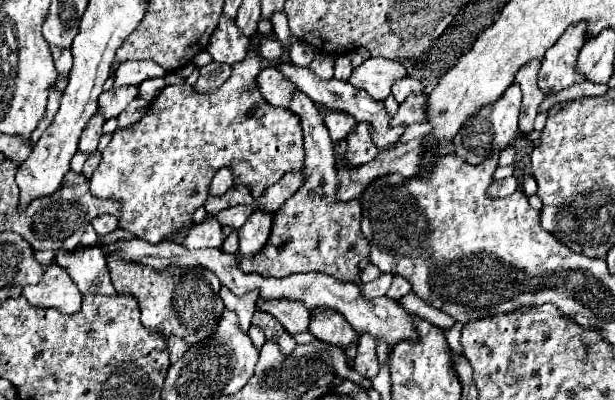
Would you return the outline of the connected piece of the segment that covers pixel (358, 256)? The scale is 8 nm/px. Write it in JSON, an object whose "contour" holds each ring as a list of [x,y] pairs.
{"contour":[[[294,91],[292,93],[292,99],[290,99],[290,111],[292,113],[296,113],[300,119],[302,119],[302,127],[304,127],[304,153],[306,153],[306,157],[304,157],[304,167],[302,167],[302,187],[290,197],[290,201],[286,201],[278,211],[276,211],[276,217],[274,217],[274,225],[272,225],[272,233],[270,233],[270,241],[266,243],[266,249],[262,249],[262,253],[258,253],[258,257],[252,257],[250,261],[242,261],[242,257],[238,257],[240,259],[240,265],[242,265],[242,269],[246,269],[248,273],[262,273],[262,275],[266,275],[266,277],[286,277],[286,275],[290,275],[290,273],[312,273],[312,271],[316,271],[316,273],[328,273],[328,275],[332,275],[334,279],[338,279],[338,281],[354,281],[356,277],[358,277],[358,263],[362,261],[362,259],[366,259],[368,257],[368,253],[370,253],[370,247],[368,247],[368,241],[366,241],[366,237],[362,235],[362,229],[360,229],[360,215],[362,215],[362,209],[360,209],[360,203],[358,201],[348,201],[348,203],[342,203],[342,201],[334,201],[334,185],[338,185],[338,179],[336,179],[336,157],[334,157],[334,149],[332,149],[332,139],[330,139],[330,135],[326,133],[326,125],[324,125],[324,121],[322,121],[322,117],[320,117],[320,113],[318,113],[318,107],[310,101],[310,97],[306,95],[306,93],[302,93],[302,91]]]}

